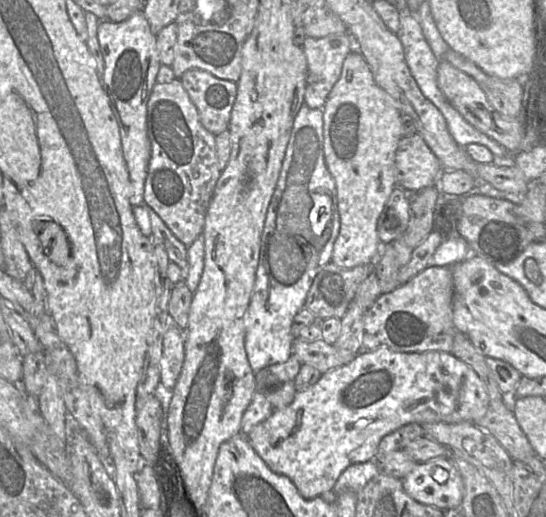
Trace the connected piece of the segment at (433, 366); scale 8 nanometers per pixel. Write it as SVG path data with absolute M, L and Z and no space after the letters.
M377 348L375 350L362 350L347 364L322 374L316 384L296 392L291 404L283 408L275 408L272 415L264 422L254 426L250 431L244 431L250 445L266 465L275 473L289 478L299 493L306 499L321 496L333 489L342 472L350 465L374 460L378 454L379 443L382 438L409 423L460 423L469 422L475 425L475 421L481 419L489 406L489 395L484 382L478 374L466 363L445 351L428 351L424 353L399 352L390 348Z

